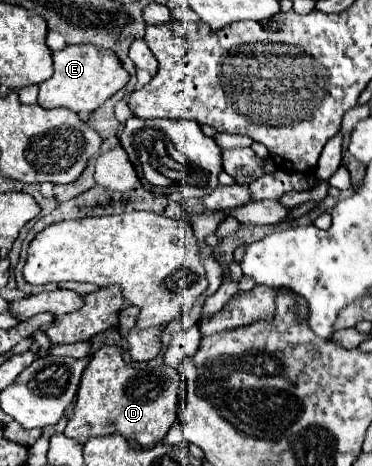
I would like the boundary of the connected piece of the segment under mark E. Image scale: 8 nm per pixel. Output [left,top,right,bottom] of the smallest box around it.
[38,44,130,112]

